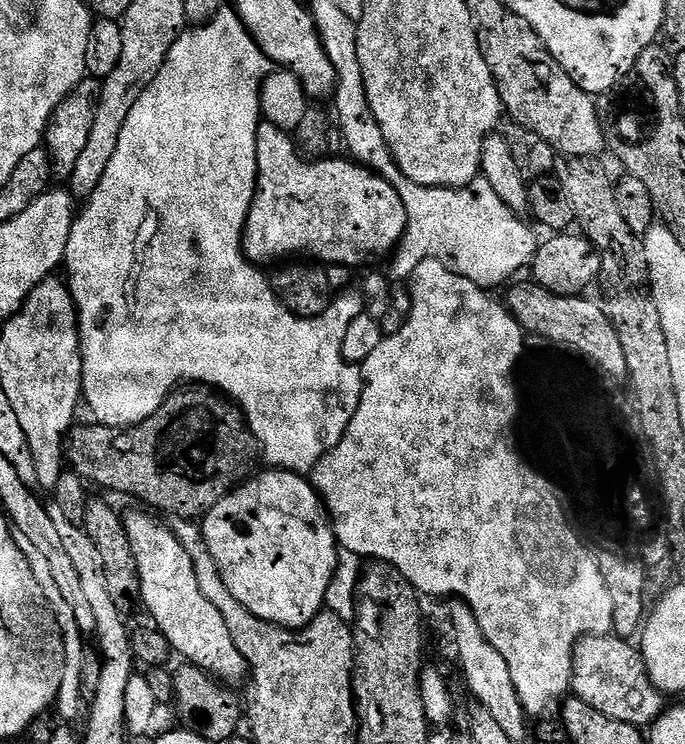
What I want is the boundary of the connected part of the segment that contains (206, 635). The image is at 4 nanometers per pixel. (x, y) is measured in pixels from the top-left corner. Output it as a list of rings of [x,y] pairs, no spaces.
[[[125,511],[122,519],[130,546],[134,549],[134,558],[138,558],[143,611],[152,615],[151,623],[168,639],[177,657],[184,656],[180,658],[189,664],[197,664],[217,681],[236,686],[243,676],[245,679],[249,675],[248,664],[242,654],[238,654],[222,614],[218,614],[214,602],[202,594],[202,586],[198,586],[198,574],[190,562],[190,554],[186,554],[182,542],[178,542],[175,531],[169,525],[167,528],[159,524],[151,511],[140,511],[144,512]]]

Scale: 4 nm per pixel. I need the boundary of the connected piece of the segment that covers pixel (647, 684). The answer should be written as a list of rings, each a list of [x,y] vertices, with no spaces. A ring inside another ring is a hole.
[[[615,634],[583,636],[572,651],[572,686],[575,699],[594,706],[606,718],[648,726],[665,711],[665,697],[650,680],[639,647]]]

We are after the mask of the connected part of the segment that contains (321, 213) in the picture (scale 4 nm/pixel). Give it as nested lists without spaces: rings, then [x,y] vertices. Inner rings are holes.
[[[267,122],[261,123],[256,135],[256,193],[244,227],[244,255],[253,264],[265,266],[271,260],[283,261],[285,258],[295,257],[292,256],[295,252],[305,252],[308,255],[305,257],[319,258],[328,266],[372,264],[384,255],[387,257],[395,253],[397,244],[408,229],[406,206],[402,206],[398,190],[394,190],[390,182],[386,182],[363,164],[348,158],[336,159],[340,158],[305,158],[297,141],[283,128]]]

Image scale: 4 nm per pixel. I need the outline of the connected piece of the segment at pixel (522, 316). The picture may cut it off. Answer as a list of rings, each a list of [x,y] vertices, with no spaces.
[[[513,283],[507,289],[509,292],[508,300],[506,299],[508,311],[525,332],[531,332],[533,336],[541,336],[547,340],[555,340],[557,344],[566,345],[572,351],[579,352],[581,356],[591,360],[593,364],[611,376],[620,378],[625,375],[622,334],[614,330],[607,312],[599,303],[584,300],[588,298],[583,295],[559,296],[538,283],[527,283],[524,285]]]

